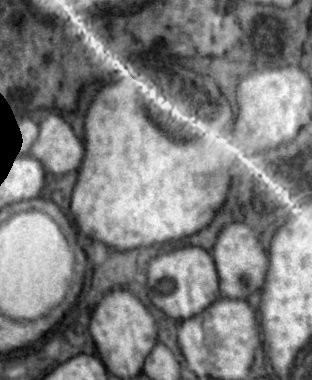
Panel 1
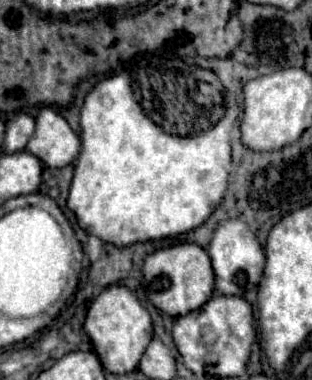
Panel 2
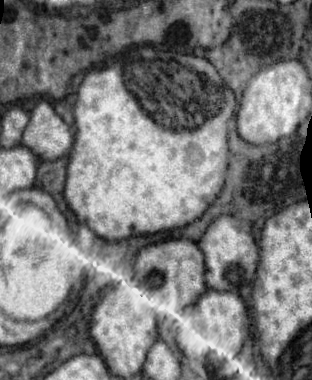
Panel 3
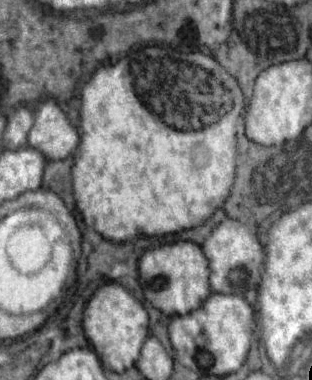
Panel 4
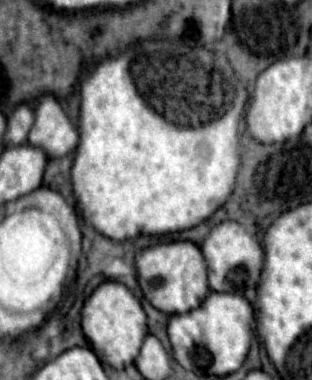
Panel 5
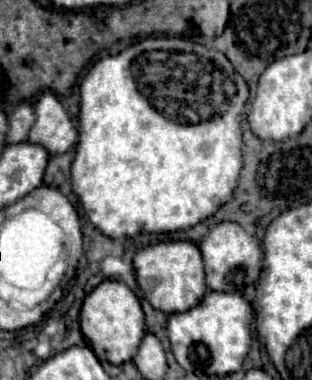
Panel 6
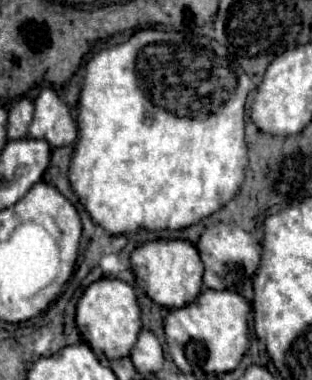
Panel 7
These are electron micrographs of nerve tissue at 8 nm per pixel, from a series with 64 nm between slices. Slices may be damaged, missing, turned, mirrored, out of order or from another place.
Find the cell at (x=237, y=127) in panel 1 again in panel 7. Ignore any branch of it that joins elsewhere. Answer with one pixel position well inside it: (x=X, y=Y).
(x=288, y=99)

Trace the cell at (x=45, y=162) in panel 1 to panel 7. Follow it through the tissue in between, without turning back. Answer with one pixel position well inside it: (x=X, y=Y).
(x=53, y=121)

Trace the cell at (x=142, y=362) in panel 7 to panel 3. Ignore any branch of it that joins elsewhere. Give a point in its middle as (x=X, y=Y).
(x=162, y=366)

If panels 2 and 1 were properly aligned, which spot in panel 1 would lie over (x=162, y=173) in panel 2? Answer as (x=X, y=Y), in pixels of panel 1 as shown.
(x=165, y=176)

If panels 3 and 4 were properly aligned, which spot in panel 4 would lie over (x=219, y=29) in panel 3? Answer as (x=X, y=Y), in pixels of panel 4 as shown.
(x=225, y=33)

